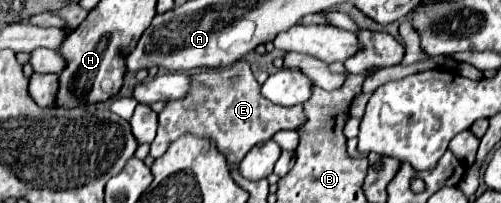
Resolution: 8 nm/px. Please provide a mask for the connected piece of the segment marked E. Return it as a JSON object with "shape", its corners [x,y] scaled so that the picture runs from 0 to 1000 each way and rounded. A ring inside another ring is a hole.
{"shape":[[[471,305],[459,335],[403,355],[387,384],[383,473],[367,473],[335,522],[315,571],[315,660],[299,709],[299,768],[315,778],[335,739],[335,719],[367,660],[395,680],[415,680],[431,729],[451,768],[455,818],[479,808],[495,739],[535,680],[555,640],[587,640],[607,591],[603,512],[591,522],[555,522],[519,473],[519,424],[495,325],[495,305]],[[463,374],[479,374],[463,404]]]}

